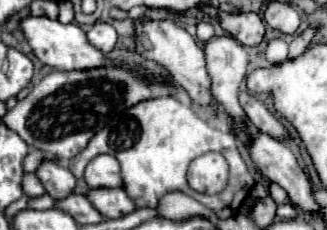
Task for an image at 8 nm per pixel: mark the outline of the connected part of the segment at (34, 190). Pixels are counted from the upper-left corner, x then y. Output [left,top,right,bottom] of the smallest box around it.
[22,174,46,198]

